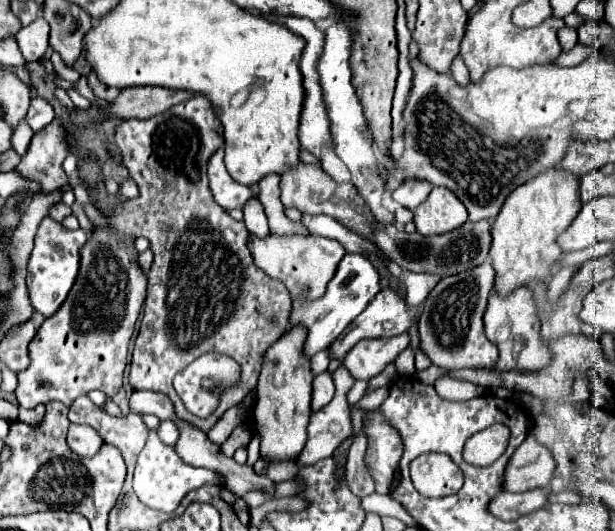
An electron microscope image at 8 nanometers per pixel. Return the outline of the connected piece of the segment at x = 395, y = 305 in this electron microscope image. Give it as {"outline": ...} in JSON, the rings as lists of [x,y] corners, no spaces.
{"outline":[[[382,289],[354,319],[350,331],[346,331],[342,337],[336,339],[336,343],[330,347],[330,359],[342,361],[346,353],[362,339],[372,337],[392,337],[404,333],[414,319],[414,311],[406,305],[406,299],[390,289]]]}

